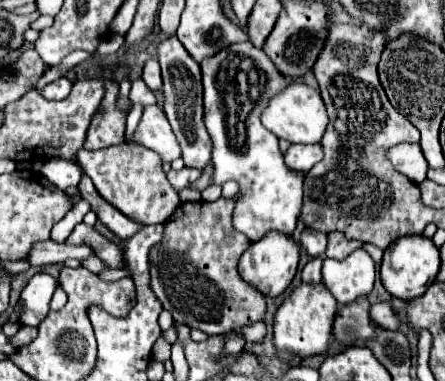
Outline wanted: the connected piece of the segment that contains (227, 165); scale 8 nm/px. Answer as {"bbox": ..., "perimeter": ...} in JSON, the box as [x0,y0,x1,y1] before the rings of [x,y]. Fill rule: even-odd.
{"bbox":[202,42,304,242],"perimeter":[[[238,42],[220,50],[212,60],[202,64],[204,84],[204,124],[214,142],[214,184],[236,180],[240,198],[236,202],[234,228],[250,242],[260,240],[270,230],[292,236],[302,208],[304,174],[288,170],[278,148],[278,138],[260,122],[260,114],[270,98],[288,86],[288,80],[278,72],[264,50],[254,44]],[[228,86],[236,90],[236,102],[228,100]]]}

